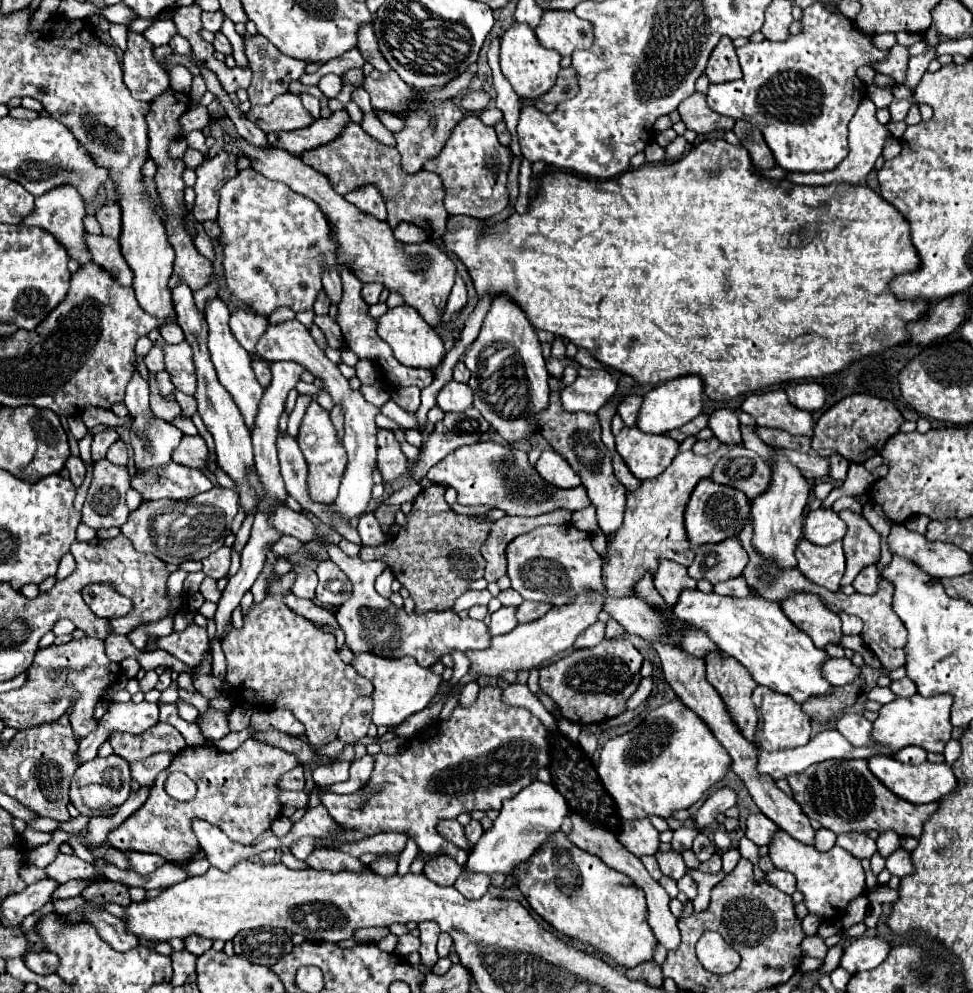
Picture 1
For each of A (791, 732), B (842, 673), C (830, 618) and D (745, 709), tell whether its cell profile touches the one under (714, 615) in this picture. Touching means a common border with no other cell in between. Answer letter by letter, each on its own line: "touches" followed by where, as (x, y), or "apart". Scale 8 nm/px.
A: touches (780, 693)
B: touches (825, 675)
C: touches (799, 628)
D: touches (740, 664)

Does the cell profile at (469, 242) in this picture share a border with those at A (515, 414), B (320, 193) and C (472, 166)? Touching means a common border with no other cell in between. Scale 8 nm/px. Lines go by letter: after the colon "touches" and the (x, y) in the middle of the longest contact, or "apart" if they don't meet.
A: touches (520, 309)
B: touches (444, 249)
C: touches (468, 216)

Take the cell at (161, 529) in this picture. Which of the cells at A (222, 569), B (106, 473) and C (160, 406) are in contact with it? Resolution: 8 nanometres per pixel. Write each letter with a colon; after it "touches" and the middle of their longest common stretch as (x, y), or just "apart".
A: touches (212, 552)
B: touches (126, 519)
C: apart

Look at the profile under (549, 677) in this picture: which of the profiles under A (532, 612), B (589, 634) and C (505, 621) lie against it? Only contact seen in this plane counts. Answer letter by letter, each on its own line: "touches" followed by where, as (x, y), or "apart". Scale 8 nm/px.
A: apart
B: touches (588, 647)
C: apart

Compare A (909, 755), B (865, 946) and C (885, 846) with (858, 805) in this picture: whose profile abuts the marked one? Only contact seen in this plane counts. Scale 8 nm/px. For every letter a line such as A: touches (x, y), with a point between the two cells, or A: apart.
A: apart
B: apart
C: touches (892, 830)

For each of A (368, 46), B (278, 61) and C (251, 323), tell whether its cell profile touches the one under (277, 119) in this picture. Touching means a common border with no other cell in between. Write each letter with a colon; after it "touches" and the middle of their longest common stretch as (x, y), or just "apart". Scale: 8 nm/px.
A: apart
B: touches (271, 100)
C: apart

